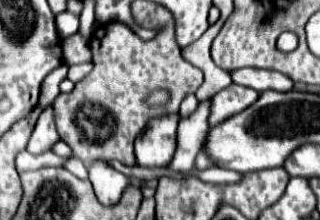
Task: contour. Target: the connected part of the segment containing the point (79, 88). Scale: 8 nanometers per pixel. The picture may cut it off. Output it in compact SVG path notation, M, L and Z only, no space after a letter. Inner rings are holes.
M107 24L91 36L93 70L75 84L69 94L59 94L53 102L59 138L73 150L73 156L85 164L95 158L119 160L127 166L135 164L133 140L145 130L145 124L161 114L179 110L181 100L195 92L203 82L203 72L193 64L183 70L181 52L171 50L171 26L163 26L165 36L143 42L123 24ZM153 90L167 90L169 102L159 108L149 108L145 98Z

